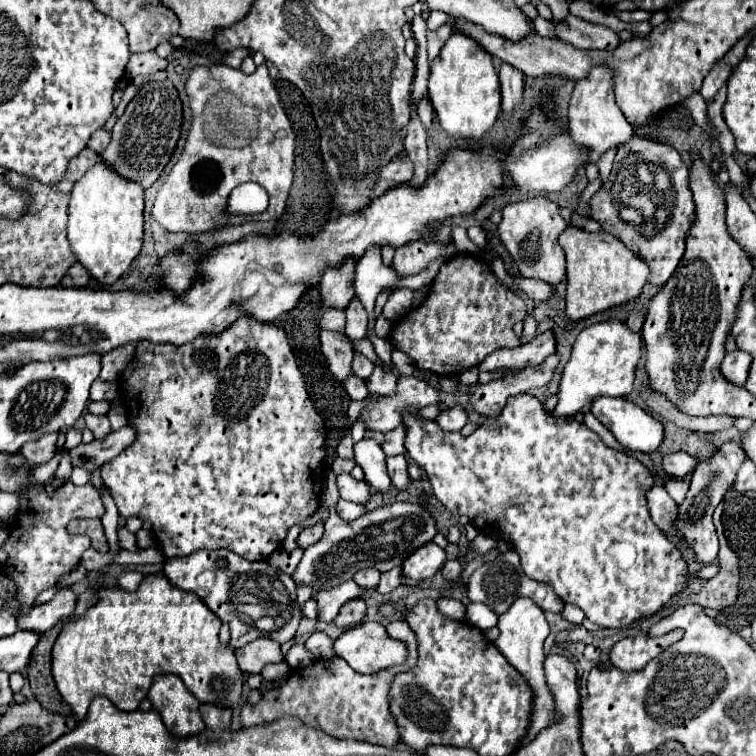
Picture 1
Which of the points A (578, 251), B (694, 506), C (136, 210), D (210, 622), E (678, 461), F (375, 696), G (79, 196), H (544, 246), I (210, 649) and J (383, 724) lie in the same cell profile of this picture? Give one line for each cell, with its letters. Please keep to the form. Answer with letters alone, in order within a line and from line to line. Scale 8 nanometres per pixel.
A
B
C G
D I
E
F J
H

